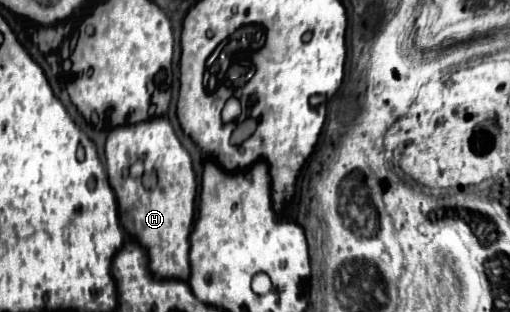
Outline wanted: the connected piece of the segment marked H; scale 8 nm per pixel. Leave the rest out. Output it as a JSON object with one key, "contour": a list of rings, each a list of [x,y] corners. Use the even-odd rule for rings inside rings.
{"contour":[[[151,117],[135,125],[115,127],[105,143],[107,177],[113,187],[121,225],[149,253],[149,267],[159,279],[189,277],[189,231],[195,217],[195,172],[189,153],[177,139],[167,117]],[[143,157],[143,169],[157,171],[157,187],[147,189],[141,177],[131,177],[131,165]]]}

